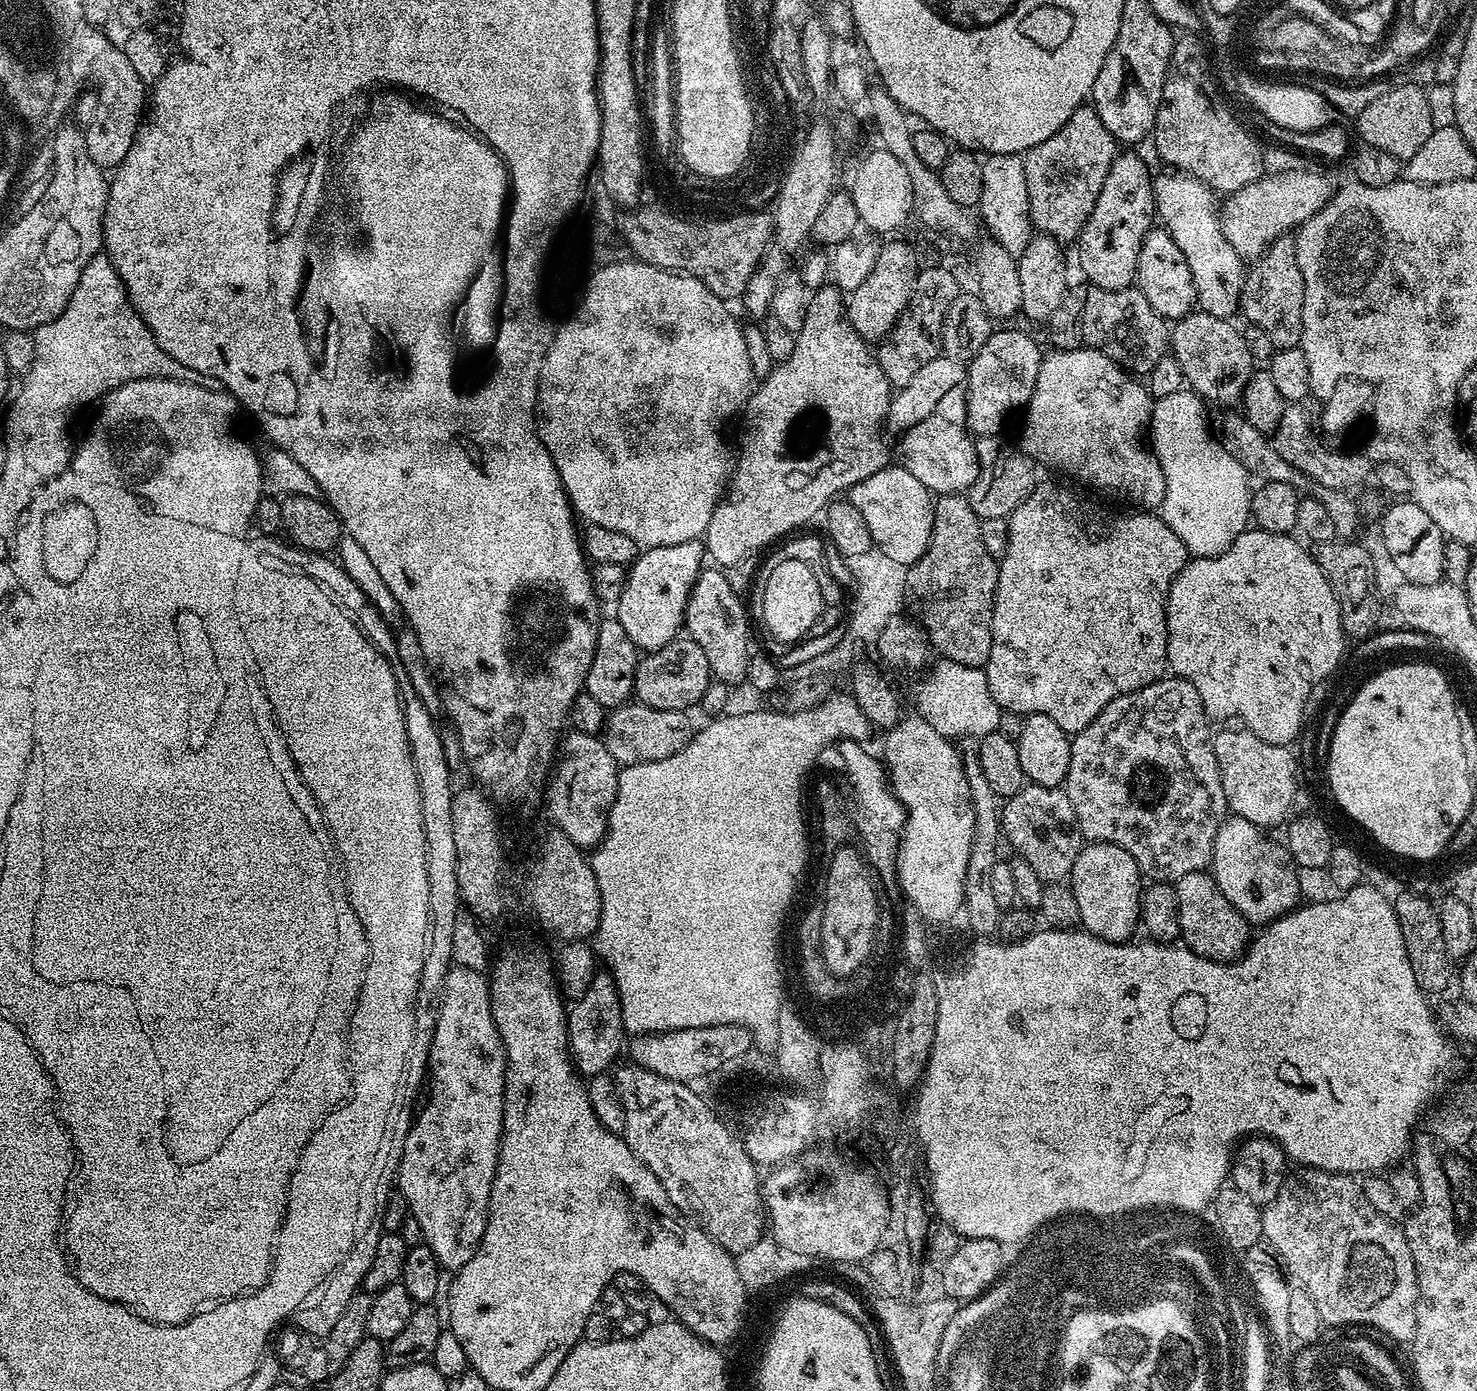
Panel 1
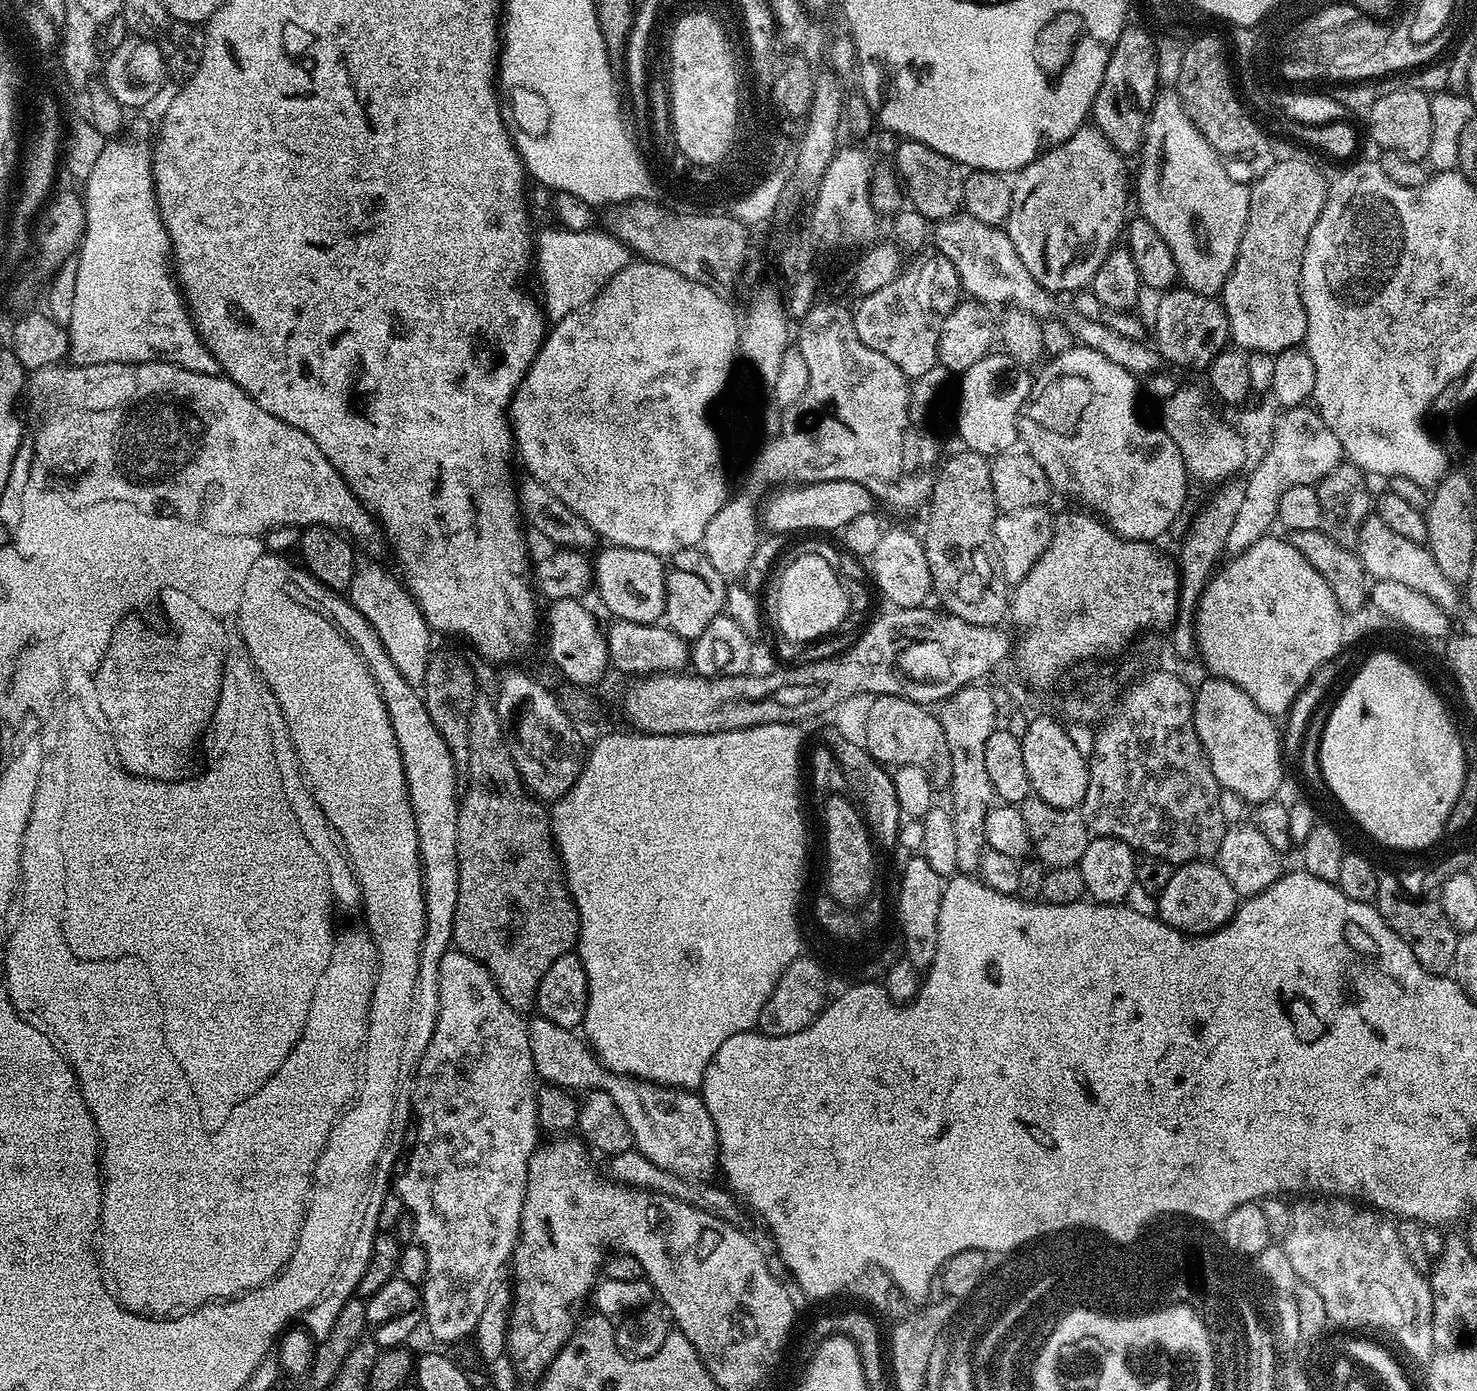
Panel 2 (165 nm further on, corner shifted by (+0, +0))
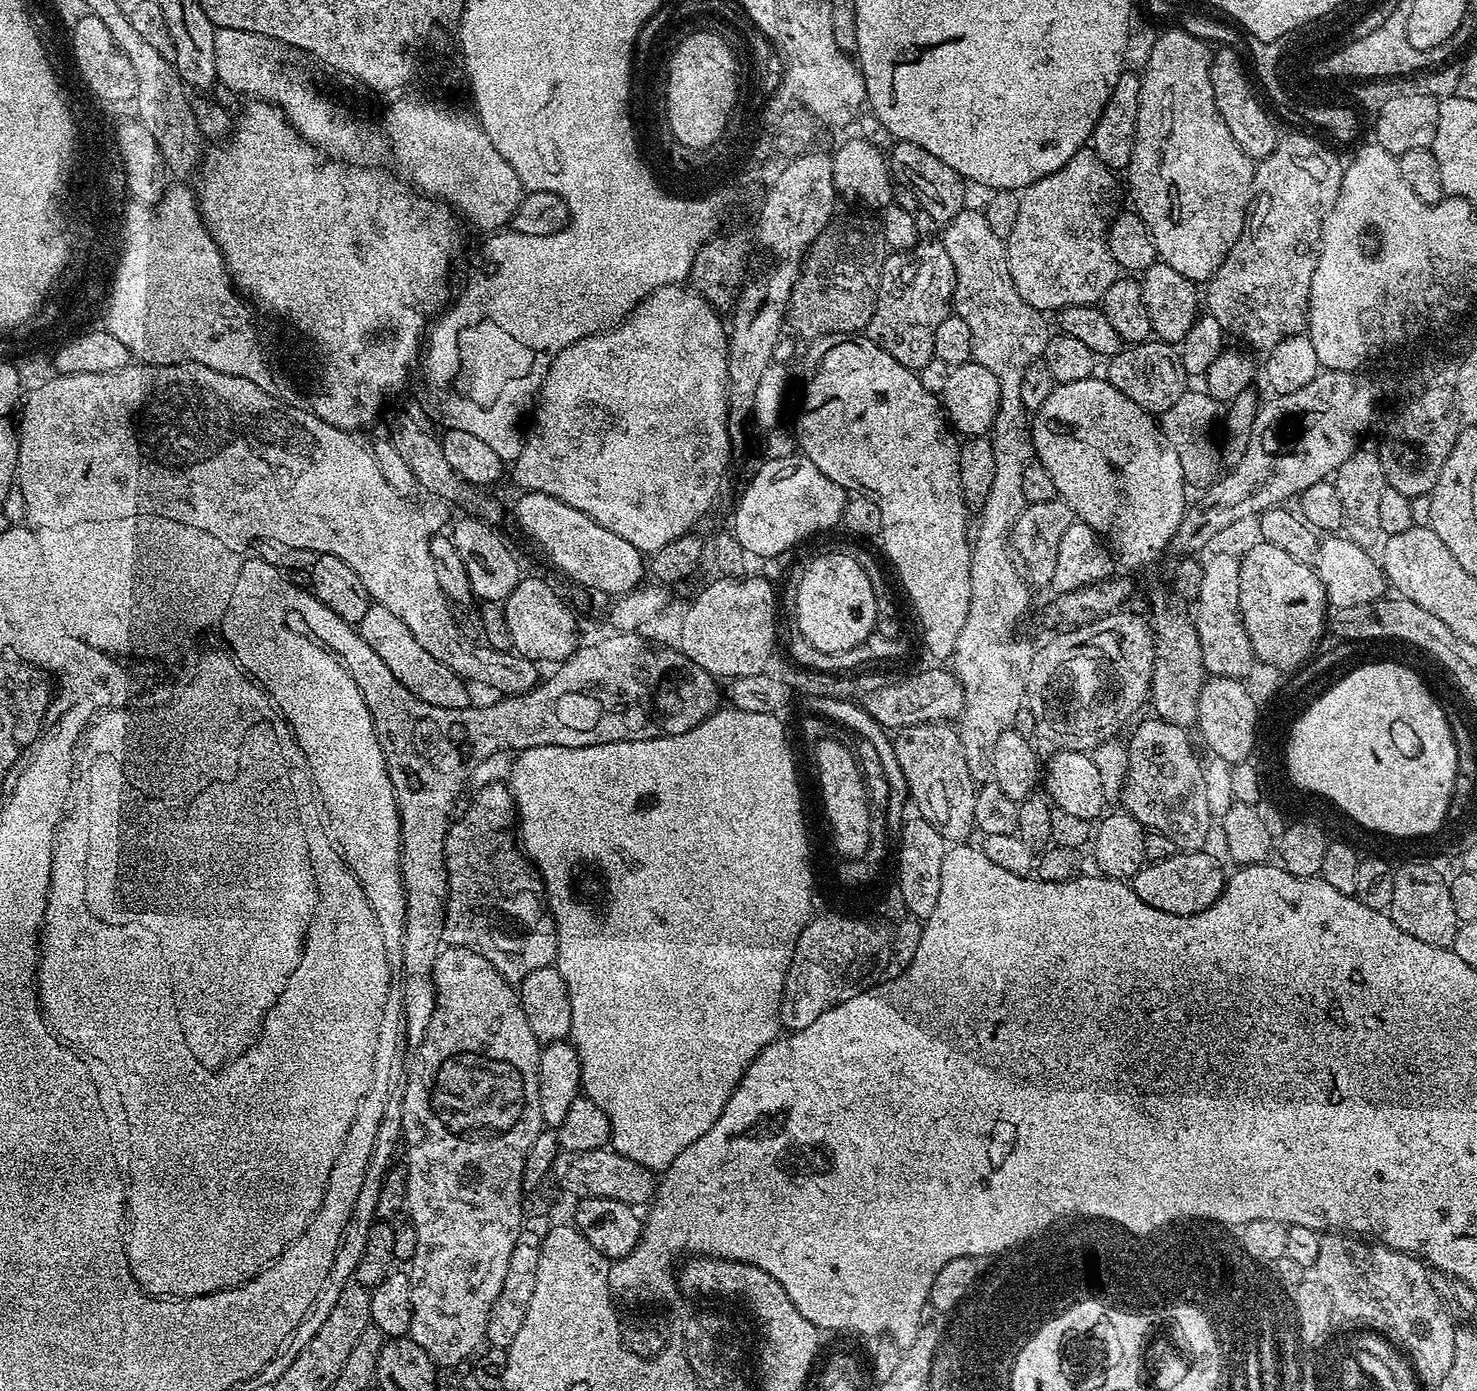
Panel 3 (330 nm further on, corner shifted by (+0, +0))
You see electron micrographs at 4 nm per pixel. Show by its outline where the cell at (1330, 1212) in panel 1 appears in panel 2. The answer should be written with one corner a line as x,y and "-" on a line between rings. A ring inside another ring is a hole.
1348,1198
1297,1200
1290,1209
1290,1230
1282,1238
1291,1275
1318,1290
1333,1325
1381,1328
1414,1359
1429,1360
1434,1350
1432,1286
1408,1257
1395,1223
1377,1209

